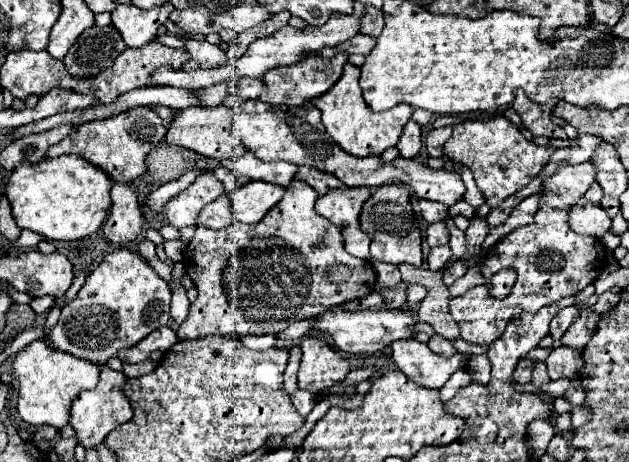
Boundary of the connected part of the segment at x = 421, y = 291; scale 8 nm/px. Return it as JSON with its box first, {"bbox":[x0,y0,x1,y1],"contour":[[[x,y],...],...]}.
{"bbox":[407,284,427,304],"contour":[[[409,284],[407,286],[407,302],[409,304],[417,304],[427,296],[427,288],[421,284]]]}

